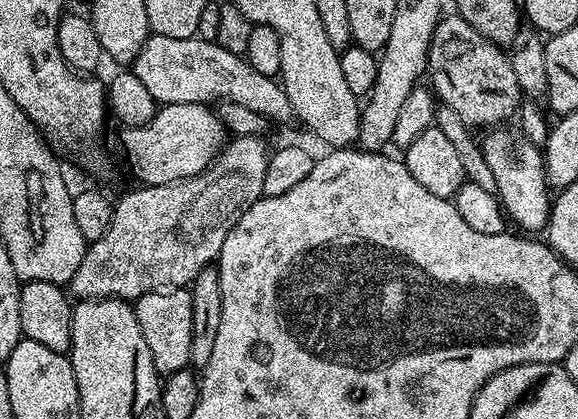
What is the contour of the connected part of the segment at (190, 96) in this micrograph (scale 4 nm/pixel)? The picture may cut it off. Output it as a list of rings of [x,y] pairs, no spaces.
[[[150,34],[131,62],[131,71],[142,79],[151,98],[155,98],[161,106],[184,100],[205,102],[208,96],[225,96],[221,98],[232,104],[247,106],[271,122],[292,121],[295,116],[284,87],[274,77],[255,70],[244,55],[227,50],[216,40],[203,40],[198,35],[169,38]]]

